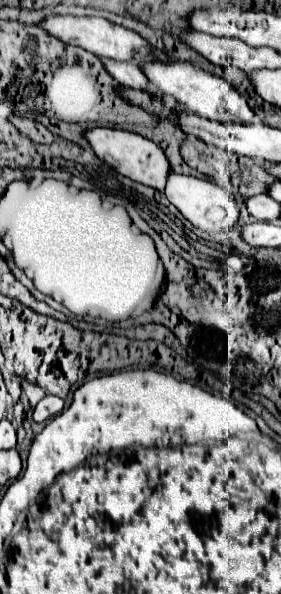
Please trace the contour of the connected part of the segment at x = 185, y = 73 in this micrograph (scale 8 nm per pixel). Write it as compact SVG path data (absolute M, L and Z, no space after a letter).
M149 62L149 64L141 64L141 68L155 88L159 88L163 94L175 96L175 100L187 112L193 112L207 120L225 122L225 124L251 124L251 120L255 118L255 112L249 108L247 100L229 82L201 68L195 68L189 62L169 62L169 64Z

